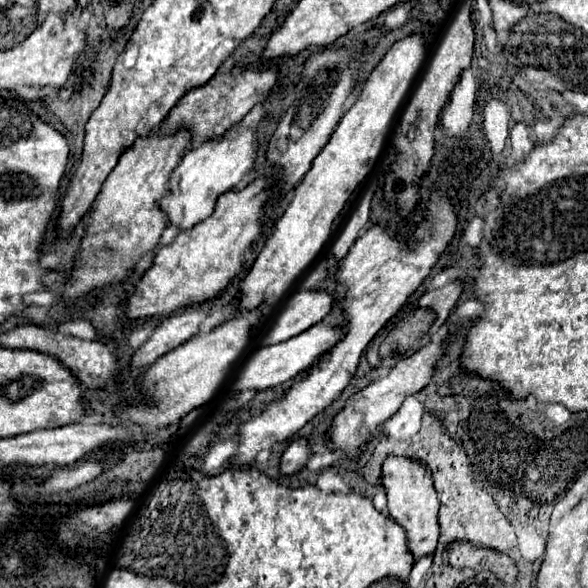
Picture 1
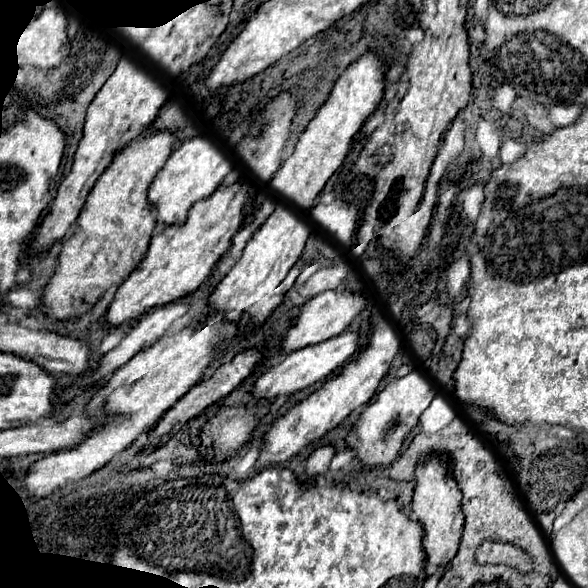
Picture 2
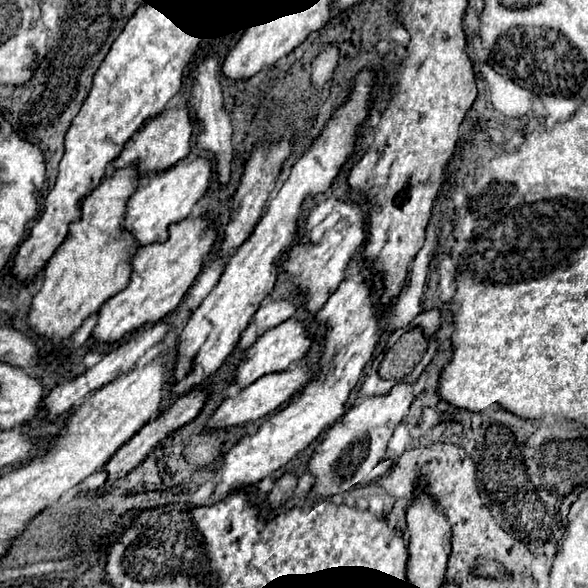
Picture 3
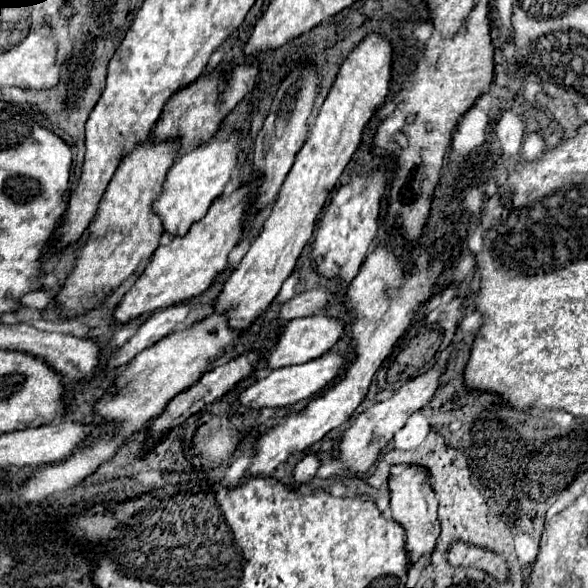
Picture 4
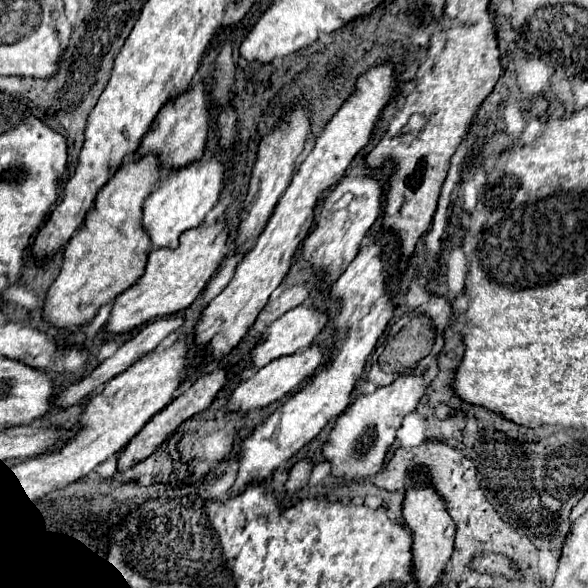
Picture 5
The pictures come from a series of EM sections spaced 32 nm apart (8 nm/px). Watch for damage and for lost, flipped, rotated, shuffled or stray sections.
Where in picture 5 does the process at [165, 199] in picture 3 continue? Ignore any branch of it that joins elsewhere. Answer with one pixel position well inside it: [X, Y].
[184, 200]

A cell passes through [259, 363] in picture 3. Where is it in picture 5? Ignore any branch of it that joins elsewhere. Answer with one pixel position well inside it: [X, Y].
[298, 328]

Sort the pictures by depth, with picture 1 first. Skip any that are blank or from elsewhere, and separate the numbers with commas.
1, 4, 2, 5, 3

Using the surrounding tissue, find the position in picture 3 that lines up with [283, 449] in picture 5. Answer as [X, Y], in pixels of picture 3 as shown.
[273, 458]

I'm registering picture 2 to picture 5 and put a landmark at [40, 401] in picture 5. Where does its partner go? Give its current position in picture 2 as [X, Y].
[38, 399]

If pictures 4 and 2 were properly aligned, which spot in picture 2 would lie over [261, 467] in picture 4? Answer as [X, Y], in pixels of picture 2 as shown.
[275, 455]

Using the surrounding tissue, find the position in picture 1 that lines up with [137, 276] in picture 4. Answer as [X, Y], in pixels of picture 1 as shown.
[139, 277]

